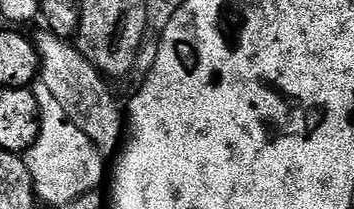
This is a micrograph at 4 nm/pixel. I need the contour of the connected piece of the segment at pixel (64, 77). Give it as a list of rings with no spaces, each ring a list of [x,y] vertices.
[[[50,31],[42,32],[34,34],[33,37],[35,49],[39,53],[38,80],[49,87],[61,111],[65,111],[67,118],[77,127],[81,127],[85,135],[89,135],[100,153],[114,154],[125,140],[125,113],[121,105],[119,109],[110,87],[107,86],[110,85],[108,78],[104,77],[97,67],[93,67],[93,63],[89,63],[89,59],[85,59],[85,55],[81,55],[79,48],[68,38],[58,37]]]

